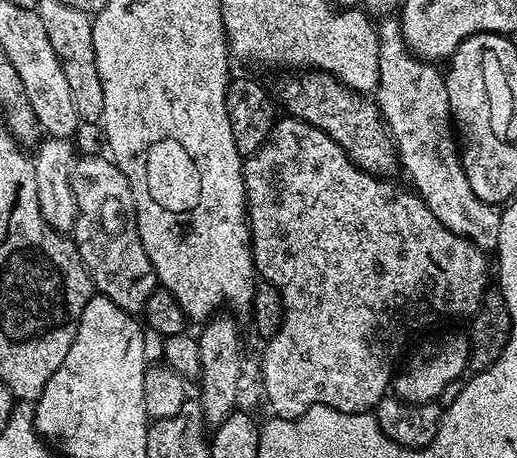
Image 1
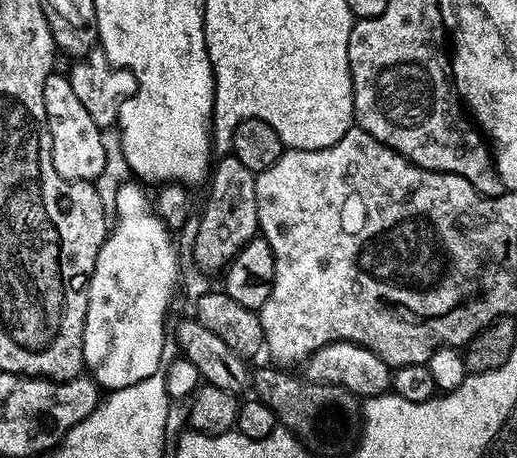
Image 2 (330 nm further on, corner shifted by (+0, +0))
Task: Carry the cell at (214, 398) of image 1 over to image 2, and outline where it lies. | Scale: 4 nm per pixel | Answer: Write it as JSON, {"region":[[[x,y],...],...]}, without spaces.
{"region":[[[231,154],[221,155],[219,159],[210,172],[208,201],[205,202],[204,213],[200,216],[200,225],[196,228],[190,255],[194,263],[207,274],[223,273],[236,255],[251,240],[257,239],[260,230],[256,173],[246,170],[246,166],[242,166],[242,162],[238,162],[238,158]]]}

